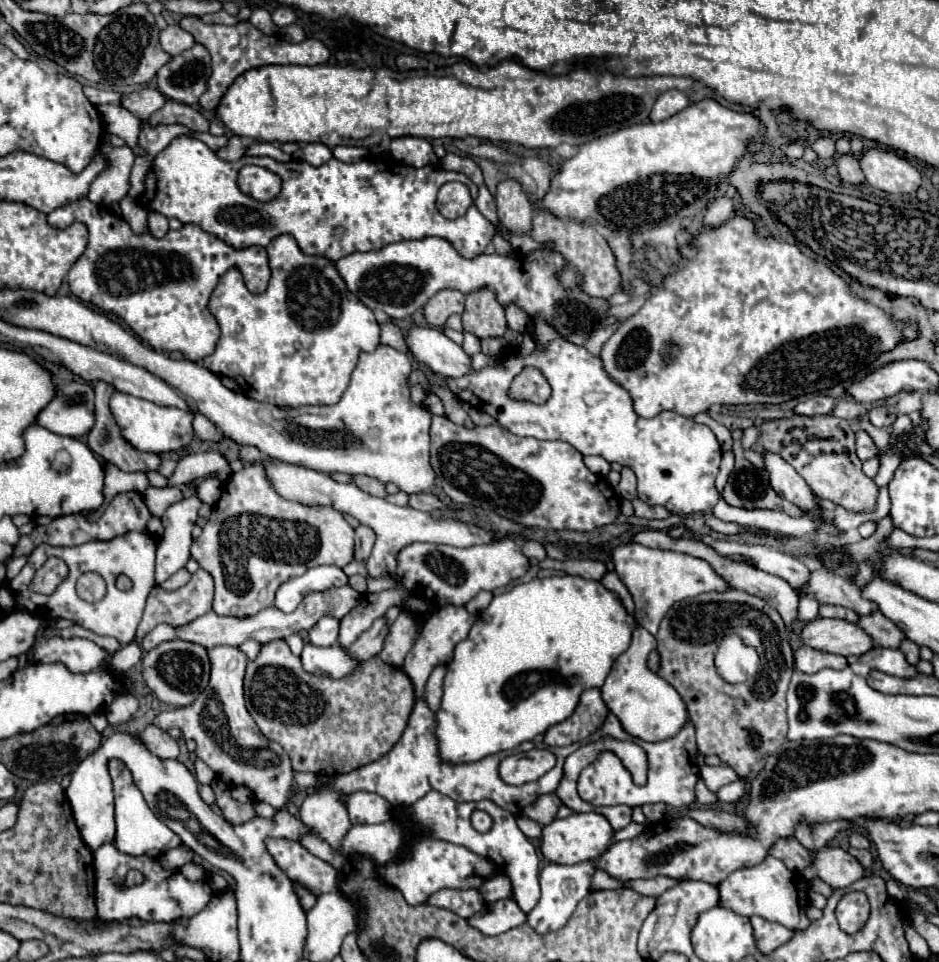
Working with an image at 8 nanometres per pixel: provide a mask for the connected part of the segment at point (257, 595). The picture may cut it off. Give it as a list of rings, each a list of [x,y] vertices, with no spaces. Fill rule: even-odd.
[[[255,462],[233,474],[233,478],[223,486],[221,500],[213,506],[213,514],[203,526],[201,536],[191,544],[191,558],[195,558],[215,580],[213,610],[217,614],[251,616],[267,606],[265,592],[277,592],[277,588],[291,576],[301,576],[319,564],[335,564],[343,568],[353,562],[353,528],[347,524],[343,514],[333,508],[307,508],[299,502],[283,500],[271,490],[263,466]]]

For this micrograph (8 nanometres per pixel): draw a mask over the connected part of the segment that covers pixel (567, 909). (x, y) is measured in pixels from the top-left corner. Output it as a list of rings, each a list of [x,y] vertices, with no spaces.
[[[579,862],[573,866],[563,866],[563,864],[547,864],[541,870],[541,900],[539,904],[527,914],[527,924],[543,934],[543,932],[553,932],[555,928],[563,928],[567,920],[571,918],[577,902],[591,892],[591,878],[595,874],[595,862]]]

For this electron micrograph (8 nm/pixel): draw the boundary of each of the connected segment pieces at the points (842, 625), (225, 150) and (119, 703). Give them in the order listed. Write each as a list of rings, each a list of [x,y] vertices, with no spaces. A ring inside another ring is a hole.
[[[815,618],[803,626],[799,636],[805,646],[841,656],[861,656],[873,648],[861,626],[835,618]]]
[[[231,136],[229,142],[227,142],[227,146],[219,148],[217,154],[223,160],[231,160],[231,162],[233,160],[239,160],[239,158],[243,158],[247,154],[247,142],[243,138],[239,138],[239,136]]]
[[[123,692],[123,694],[115,696],[115,700],[109,704],[105,716],[111,724],[125,724],[129,720],[129,716],[133,716],[137,712],[137,708],[139,708],[139,704],[137,704],[135,696],[129,692]]]

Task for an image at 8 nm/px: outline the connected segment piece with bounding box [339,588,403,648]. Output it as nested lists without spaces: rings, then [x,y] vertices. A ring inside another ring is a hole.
[[[397,588],[379,594],[363,594],[359,604],[345,618],[341,618],[339,644],[343,648],[349,648],[359,638],[361,632],[371,628],[375,618],[383,616],[391,606],[401,606],[401,602],[403,602],[403,592]]]

